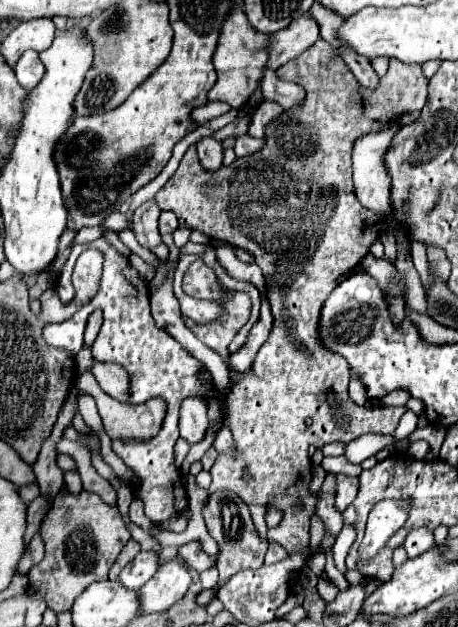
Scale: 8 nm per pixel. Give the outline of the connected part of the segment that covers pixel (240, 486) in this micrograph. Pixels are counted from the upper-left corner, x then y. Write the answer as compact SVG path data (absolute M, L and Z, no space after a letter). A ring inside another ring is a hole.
M318 39L310 49L306 49L294 61L282 65L276 75L284 81L296 81L306 89L306 101L298 109L284 111L278 123L270 125L270 133L266 135L266 149L236 159L230 167L220 167L218 171L204 171L198 163L196 145L190 145L184 153L180 167L168 179L168 183L156 193L154 201L160 211L176 213L180 227L198 229L206 233L210 239L230 243L232 247L248 249L258 261L266 277L266 297L272 309L272 333L268 341L256 353L256 359L250 371L240 373L230 367L230 351L228 345L234 339L234 333L246 323L250 313L250 301L242 293L234 293L228 297L226 309L220 319L210 325L196 325L194 321L184 317L186 327L210 349L214 349L228 363L230 371L230 387L224 399L224 411L220 423L226 423L234 435L234 443L238 447L236 457L220 455L212 467L212 485L210 493L216 489L230 489L238 493L248 505L276 507L284 513L278 527L268 531L270 541L278 541L290 555L306 553L308 545L308 521L316 511L320 501L320 493L310 491L312 483L312 465L308 457L308 447L312 443L350 443L364 433L380 433L392 435L402 417L402 407L362 407L356 405L348 395L348 379L350 365L346 359L334 351L330 351L320 339L320 311L328 295L338 285L338 277L354 269L360 259L368 253L370 243L376 239L380 231L380 221L376 213L364 209L354 197L352 187L352 163L350 149L354 139L364 133L384 129L390 119L400 117L406 111L420 111L426 103L428 79L422 73L422 65L418 63L402 63L398 59L390 59L386 77L380 79L380 85L374 93L362 89L356 77L348 69L340 55L334 53L334 47L324 39ZM248 467L254 477L250 483L244 483L242 471Z

